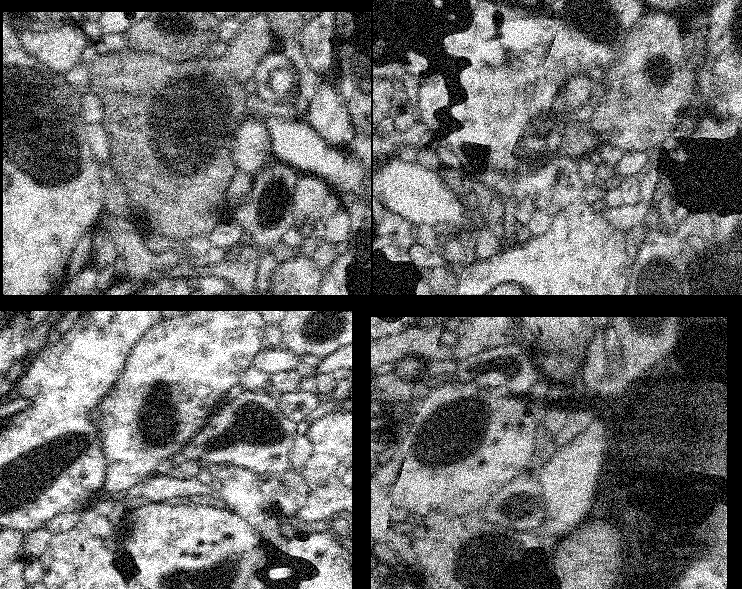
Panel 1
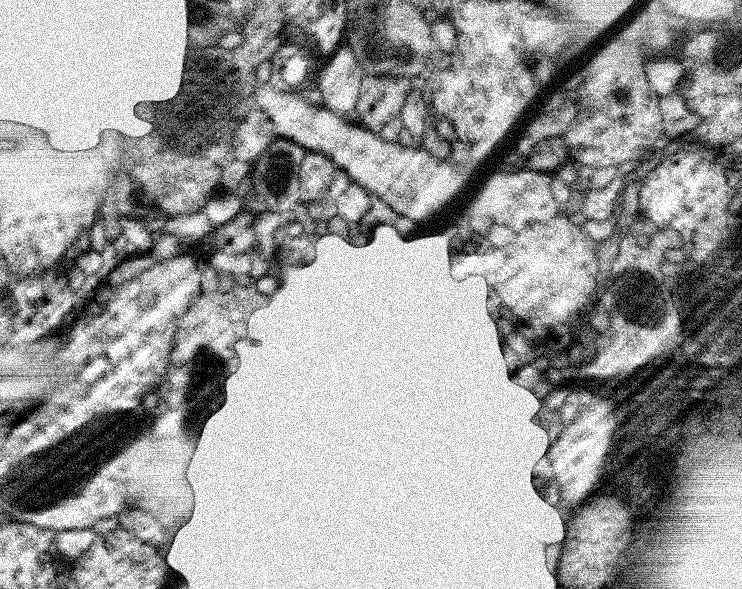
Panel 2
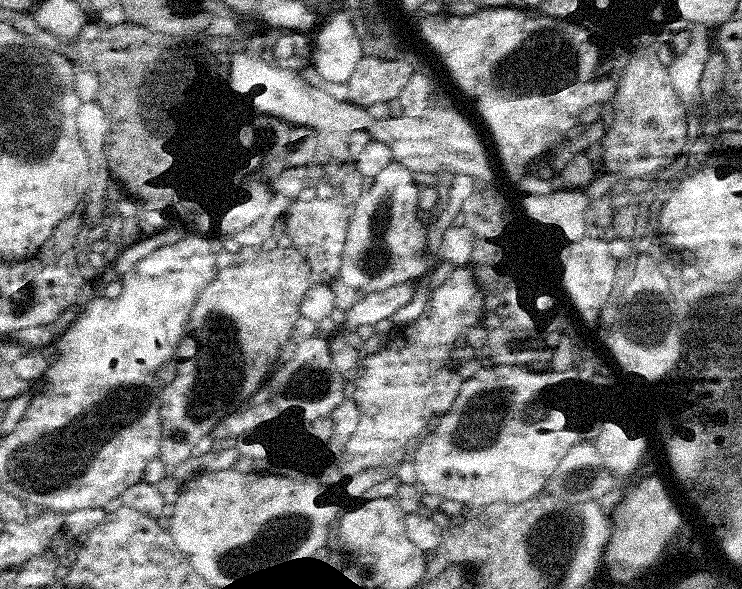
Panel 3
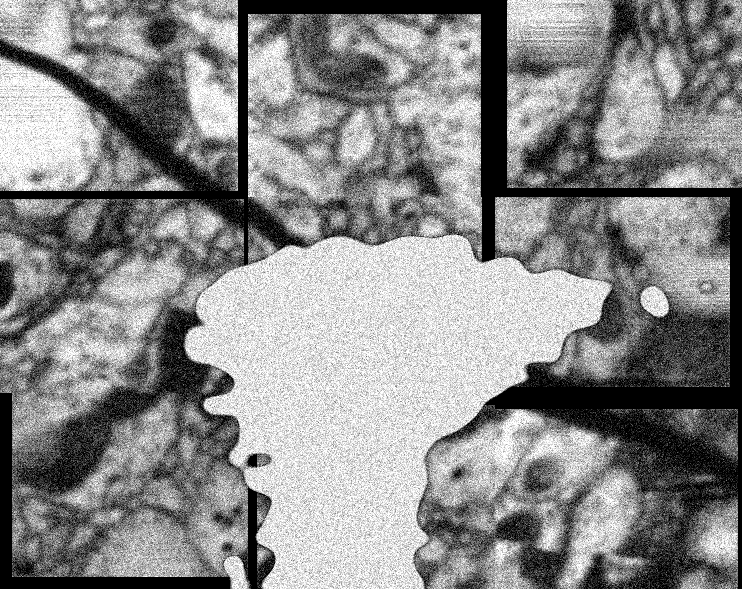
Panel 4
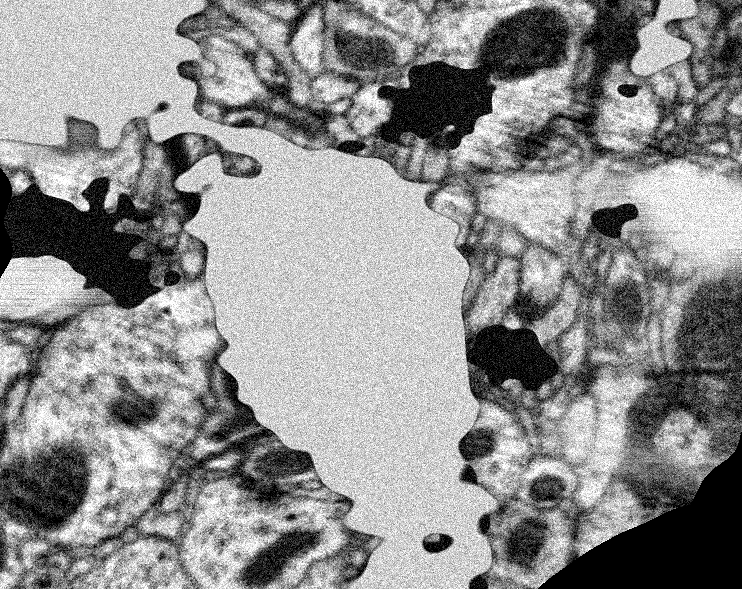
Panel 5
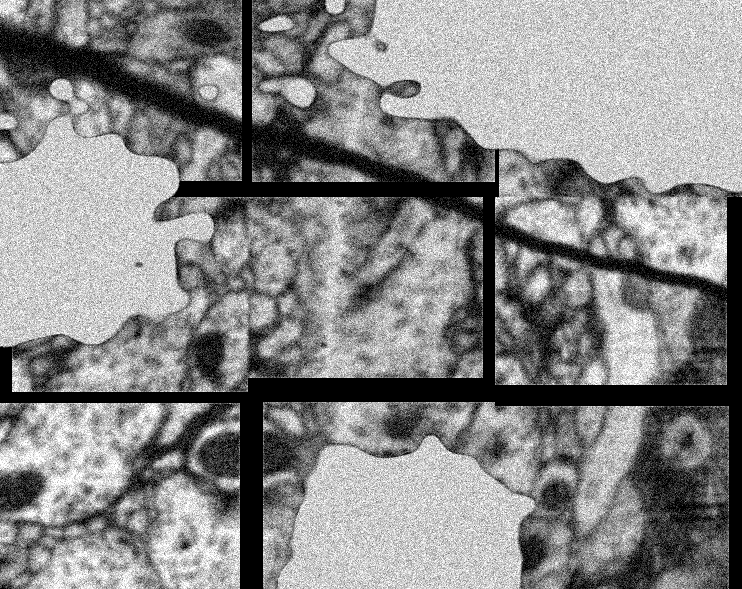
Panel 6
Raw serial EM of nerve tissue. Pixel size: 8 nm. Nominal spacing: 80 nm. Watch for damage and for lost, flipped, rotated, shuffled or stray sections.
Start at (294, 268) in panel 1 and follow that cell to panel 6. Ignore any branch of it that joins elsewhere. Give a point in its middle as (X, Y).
(275, 246)

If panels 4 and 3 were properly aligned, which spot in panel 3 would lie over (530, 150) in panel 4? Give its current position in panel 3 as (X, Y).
(536, 164)

